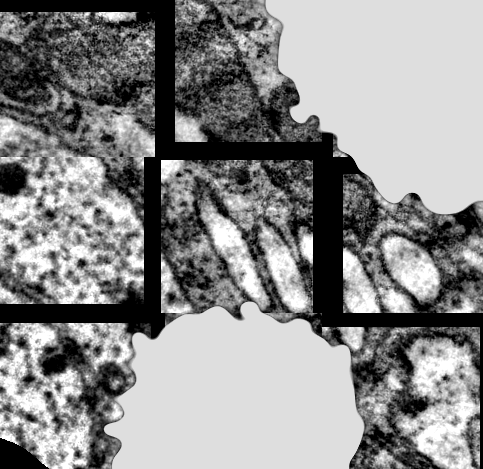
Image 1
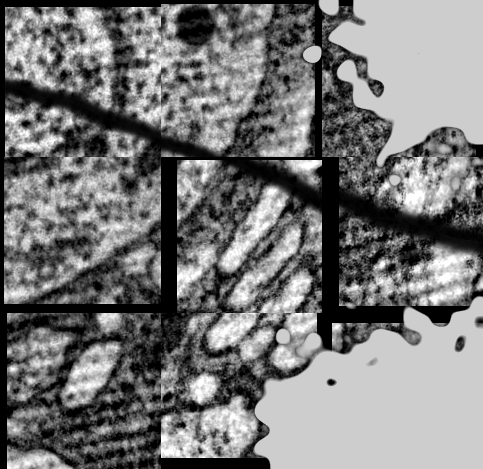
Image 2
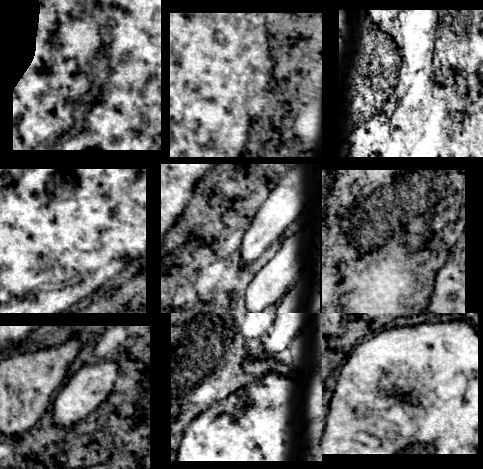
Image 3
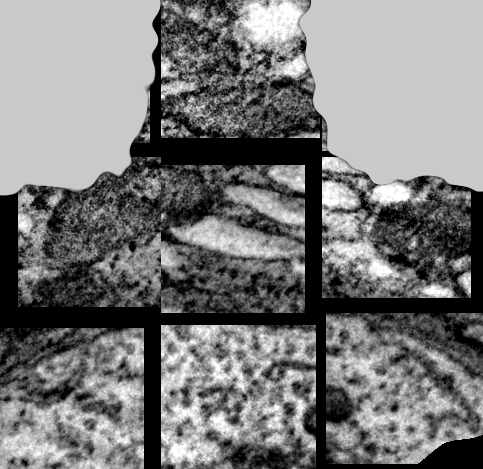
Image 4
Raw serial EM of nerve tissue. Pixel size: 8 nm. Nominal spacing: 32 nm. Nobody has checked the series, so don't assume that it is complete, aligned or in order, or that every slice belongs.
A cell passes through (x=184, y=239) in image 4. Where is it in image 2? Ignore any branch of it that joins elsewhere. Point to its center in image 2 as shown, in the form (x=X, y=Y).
(x=273, y=201)

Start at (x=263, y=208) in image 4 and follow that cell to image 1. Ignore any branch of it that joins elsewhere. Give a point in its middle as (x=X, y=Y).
(x=286, y=275)

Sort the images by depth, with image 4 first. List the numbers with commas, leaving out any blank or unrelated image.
4, 3, 1, 2

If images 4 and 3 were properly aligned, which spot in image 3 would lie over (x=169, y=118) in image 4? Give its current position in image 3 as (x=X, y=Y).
(x=358, y=152)

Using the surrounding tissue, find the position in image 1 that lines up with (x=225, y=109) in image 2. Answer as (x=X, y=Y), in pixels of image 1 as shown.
(x=97, y=186)

